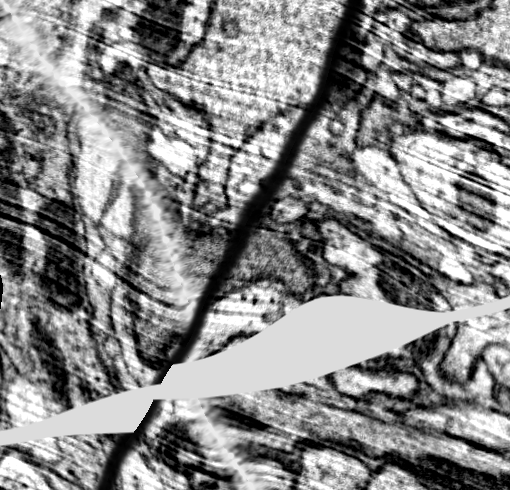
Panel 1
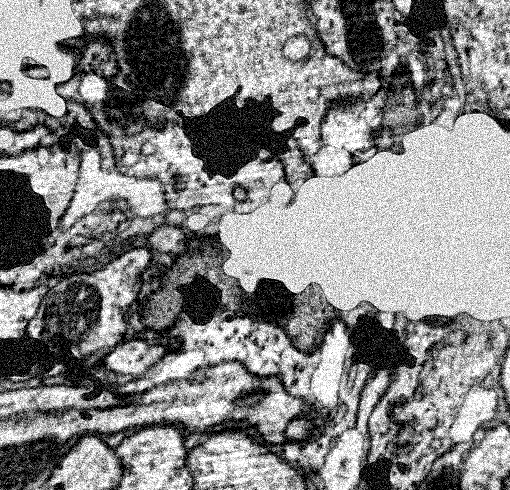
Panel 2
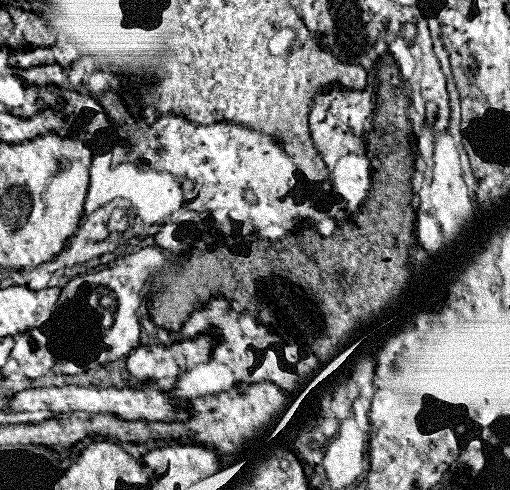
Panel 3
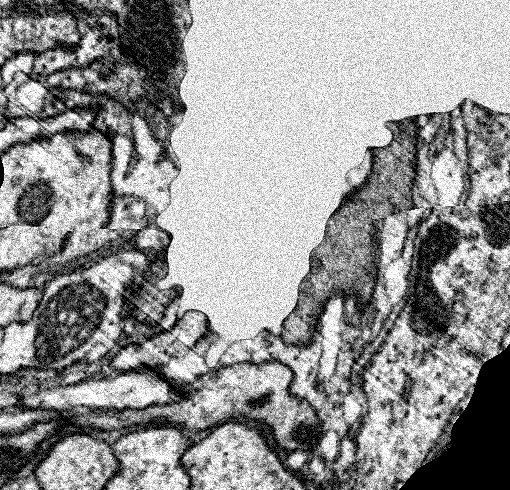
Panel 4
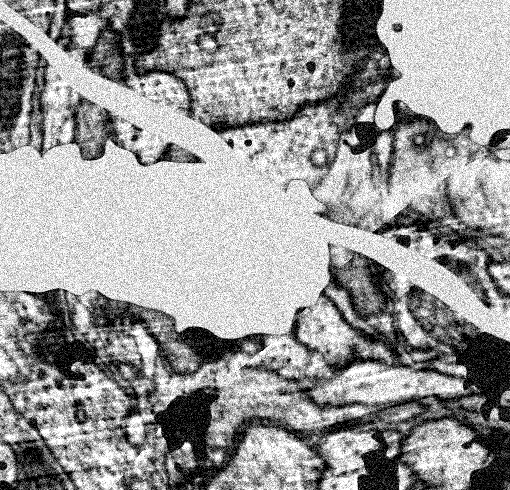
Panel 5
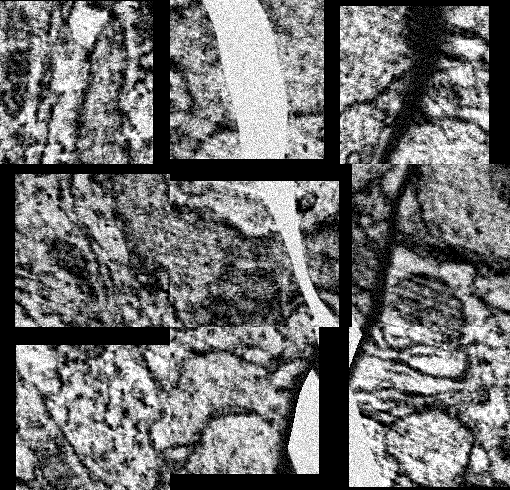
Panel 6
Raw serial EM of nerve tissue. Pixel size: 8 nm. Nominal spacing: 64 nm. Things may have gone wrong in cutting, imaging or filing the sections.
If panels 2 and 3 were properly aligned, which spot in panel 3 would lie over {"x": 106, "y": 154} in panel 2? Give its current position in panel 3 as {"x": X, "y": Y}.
{"x": 117, "y": 154}

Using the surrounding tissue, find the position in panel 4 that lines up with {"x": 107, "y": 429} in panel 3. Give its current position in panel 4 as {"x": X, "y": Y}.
{"x": 86, "y": 425}

